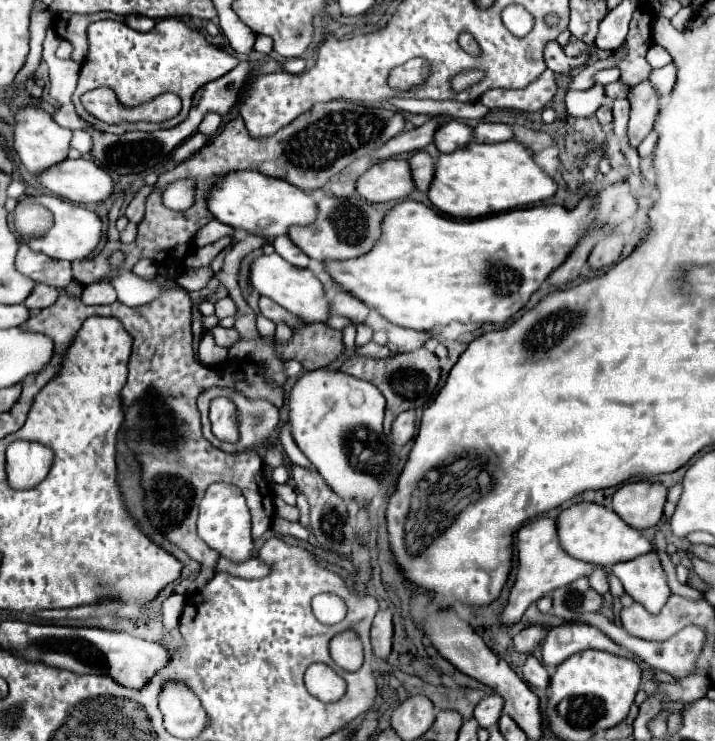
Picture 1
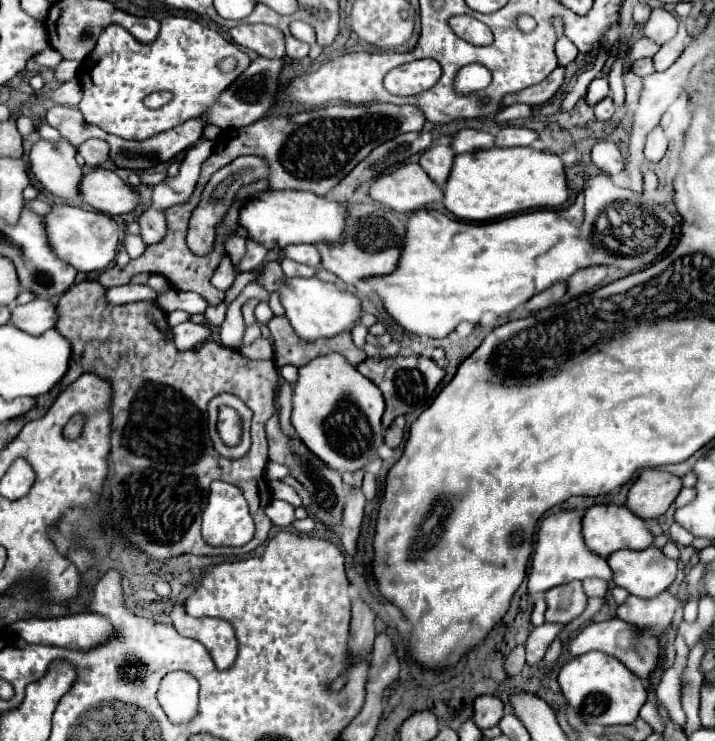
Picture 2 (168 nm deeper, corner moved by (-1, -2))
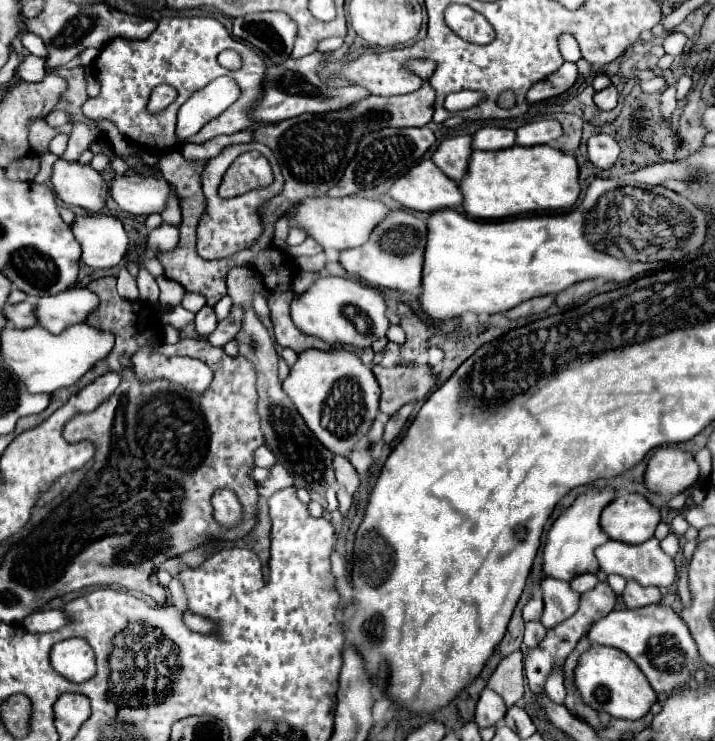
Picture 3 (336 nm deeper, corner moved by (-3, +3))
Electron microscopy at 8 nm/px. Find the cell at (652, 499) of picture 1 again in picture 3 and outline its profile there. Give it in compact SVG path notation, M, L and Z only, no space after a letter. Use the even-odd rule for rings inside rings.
M659 448L645 470L645 486L655 494L685 492L697 478L699 466L693 456L677 448Z

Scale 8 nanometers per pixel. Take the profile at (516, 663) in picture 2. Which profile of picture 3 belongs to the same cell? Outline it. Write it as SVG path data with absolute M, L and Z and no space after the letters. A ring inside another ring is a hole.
M517 650L505 656L487 686L497 692L507 706L513 706L523 696L523 654Z

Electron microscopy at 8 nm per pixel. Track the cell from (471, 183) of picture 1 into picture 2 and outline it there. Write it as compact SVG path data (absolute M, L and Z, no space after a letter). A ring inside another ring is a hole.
M493 147L457 155L443 195L445 207L465 221L493 221L529 209L555 209L567 199L569 189L561 157L533 147Z

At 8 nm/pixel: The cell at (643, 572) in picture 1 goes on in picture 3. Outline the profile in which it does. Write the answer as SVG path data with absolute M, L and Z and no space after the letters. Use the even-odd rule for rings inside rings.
M651 538L643 544L637 544L637 546L631 546L631 544L623 544L623 542L617 542L617 540L607 540L601 548L597 548L595 552L597 560L599 560L599 566L605 574L619 574L627 580L635 580L639 582L641 586L657 586L657 588L669 588L675 578L677 578L677 568L675 568L675 562L671 556L667 556L661 546L659 546L659 540L657 538Z

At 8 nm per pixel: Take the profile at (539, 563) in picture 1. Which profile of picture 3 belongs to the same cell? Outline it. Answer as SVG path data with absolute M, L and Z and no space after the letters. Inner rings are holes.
M591 490L579 496L551 526L547 534L547 542L543 548L543 574L557 578L557 580L573 580L579 574L597 574L599 564L595 558L595 548L605 544L609 536L599 526L601 510L613 498L613 490Z

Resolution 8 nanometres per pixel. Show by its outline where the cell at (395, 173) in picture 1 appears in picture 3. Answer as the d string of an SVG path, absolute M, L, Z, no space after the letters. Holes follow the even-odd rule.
M421 160L405 176L397 178L387 194L401 206L419 212L455 208L463 202L457 182L447 178L431 160Z

